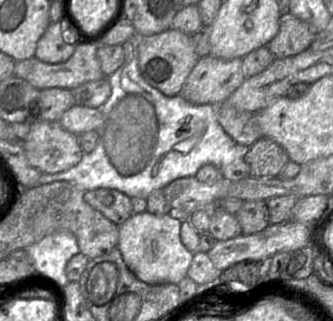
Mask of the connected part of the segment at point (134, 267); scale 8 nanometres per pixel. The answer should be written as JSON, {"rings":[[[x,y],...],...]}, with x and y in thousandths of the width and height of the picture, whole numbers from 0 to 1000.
{"rings":[[[444,657],[402,664],[357,704],[354,776],[381,832],[447,888],[535,885],[562,860],[583,791],[547,757],[547,688],[511,667],[465,670]]]}

